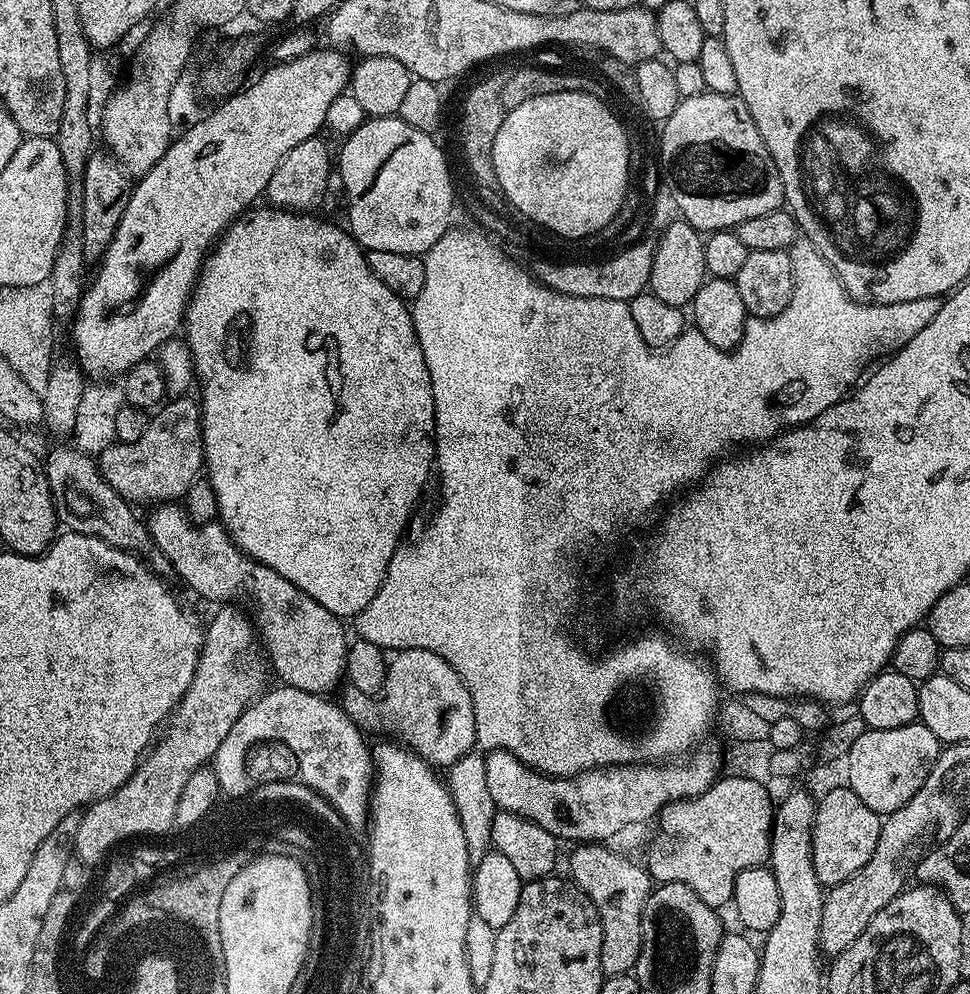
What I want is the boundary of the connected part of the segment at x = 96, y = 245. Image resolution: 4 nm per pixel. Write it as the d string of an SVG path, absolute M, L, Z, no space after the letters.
M93 150L88 156L82 178L82 242L85 261L98 262L104 257L105 250L114 238L114 230L118 230L122 214L126 214L133 187L130 173L111 152Z

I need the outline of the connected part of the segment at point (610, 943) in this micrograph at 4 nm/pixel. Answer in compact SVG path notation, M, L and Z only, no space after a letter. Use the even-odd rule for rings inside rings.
M584 842L572 852L572 857L568 860L570 879L573 884L577 884L583 892L594 902L594 906L600 915L602 922L602 966L605 976L617 976L618 974L629 974L635 969L640 951L642 950L642 914L648 901L648 896L652 893L654 881L648 874L648 869L643 863L635 864L628 856L623 856L620 852L615 852L604 842Z

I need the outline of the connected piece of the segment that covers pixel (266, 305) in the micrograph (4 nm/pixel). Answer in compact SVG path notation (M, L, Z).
M271 206L253 207L235 220L217 239L208 253L188 309L184 311L183 335L192 351L195 379L200 384L200 421L204 443L206 479L214 486L216 515L228 531L228 537L250 559L278 570L282 578L294 582L298 590L310 594L314 602L326 606L330 614L355 618L370 598L378 594L390 558L402 543L400 535L409 527L408 519L424 492L428 475L433 475L436 462L436 423L434 394L430 386L430 370L422 358L422 346L414 330L409 305L374 270L370 270L365 249L343 227L319 220L316 214L301 214Z

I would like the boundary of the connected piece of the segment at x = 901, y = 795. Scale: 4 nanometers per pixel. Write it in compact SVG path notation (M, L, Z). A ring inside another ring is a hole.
M919 722L898 726L894 730L869 728L860 738L855 739L846 757L847 787L852 788L854 794L858 794L858 798L862 798L862 802L866 802L866 806L870 806L870 810L874 810L878 814L894 812L899 807L906 806L914 794L918 794L919 788L926 782L927 775L930 774L941 751L942 745L939 738L930 734L928 727Z

